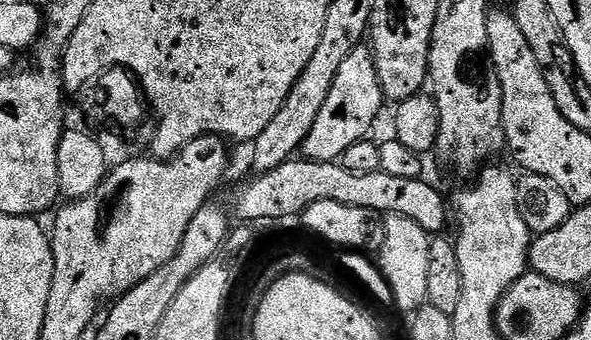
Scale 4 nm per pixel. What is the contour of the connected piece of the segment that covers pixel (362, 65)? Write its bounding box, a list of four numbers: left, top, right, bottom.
[301,43,384,161]

